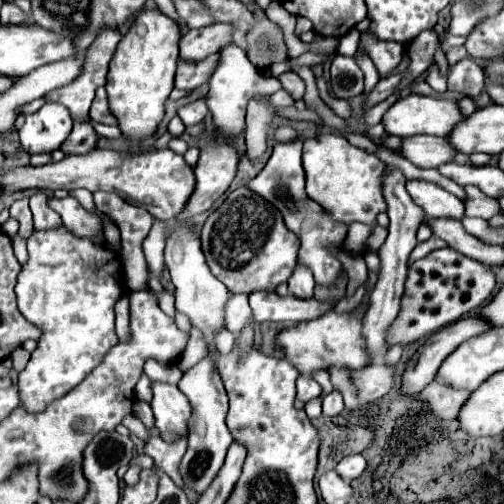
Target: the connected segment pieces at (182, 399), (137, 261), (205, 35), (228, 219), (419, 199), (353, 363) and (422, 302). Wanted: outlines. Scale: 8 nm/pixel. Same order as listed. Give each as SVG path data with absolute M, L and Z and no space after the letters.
M153 381L153 401L151 409L155 413L155 427L161 431L163 439L171 441L177 435L187 433L187 419L191 415L191 405L177 385Z
M95 191L93 193L93 201L95 201L95 207L97 211L101 211L101 215L107 215L111 217L119 231L121 231L121 259L123 259L123 277L125 277L125 283L129 285L131 291L139 291L139 289L147 289L149 285L149 267L147 267L147 261L145 261L145 253L143 253L143 241L153 225L153 217L143 211L143 207L137 207L129 201L125 201L123 197L119 197L117 193L105 193L105 191Z
M213 23L203 29L191 29L187 35L181 37L179 51L181 59L185 61L199 61L225 47L233 45L233 25L229 23Z
M239 187L229 193L223 205L205 221L201 247L211 273L225 283L231 293L273 291L289 279L297 263L299 237L287 229L277 207L249 187Z
M423 179L407 181L407 193L427 213L429 219L439 219L439 217L461 219L463 217L463 203L435 183L429 183Z
M367 305L357 307L355 311L341 313L341 311L327 311L327 315L319 315L317 319L297 323L293 327L285 327L277 339L275 347L283 351L287 361L305 377L315 371L329 371L331 367L345 367L345 369L361 369L371 365L375 359L367 355L365 335L363 335L363 315Z
M451 247L431 251L427 257L415 261L405 279L405 291L401 297L401 309L391 329L387 329L387 347L411 345L421 337L451 325L477 309L493 291L495 275L491 267L459 255Z

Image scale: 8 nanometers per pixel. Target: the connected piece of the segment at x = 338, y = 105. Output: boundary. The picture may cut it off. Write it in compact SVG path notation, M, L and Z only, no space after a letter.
M323 77L316 78L316 85L320 98L329 106L339 117L349 119L352 116L352 108L347 100L332 97L328 91L326 80Z

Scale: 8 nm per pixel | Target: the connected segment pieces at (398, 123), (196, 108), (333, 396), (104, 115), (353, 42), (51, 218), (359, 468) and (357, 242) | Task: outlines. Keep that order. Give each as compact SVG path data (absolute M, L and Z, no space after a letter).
M407 95L393 103L383 115L387 131L437 131L437 133L387 133L397 137L407 135L447 135L455 123L463 119L457 101L431 99L423 95Z
M201 97L201 99L197 99L197 101L193 101L193 103L187 103L185 107L181 107L181 109L177 111L177 115L181 117L181 121L183 121L185 125L195 125L195 123L201 123L201 121L205 119L207 111L209 111L209 107L207 107L207 97Z
M333 389L333 393L329 393L329 395L323 399L323 415L333 417L333 415L339 415L343 409L345 409L343 397L341 397L341 393L339 393L337 389Z
M103 87L97 91L89 115L91 115L93 121L105 123L105 125L117 125L117 119L111 115L111 111L109 111L109 107L107 107L107 95L105 95L105 89L103 89Z
M353 27L345 37L341 37L341 45L337 47L337 53L343 53L343 55L349 55L353 57L355 51L357 51L357 41L359 41L359 31Z
M33 197L29 199L29 207L33 213L33 221L35 221L35 229L51 229L51 227L59 227L61 225L61 217L47 205L49 197Z
M347 455L339 461L339 465L335 467L335 471L345 479L345 481L353 481L357 479L367 467L367 461L363 455Z
M353 223L349 227L349 233L347 233L341 249L347 251L347 253L361 253L363 251L363 243L369 237L369 233L371 233L371 229L365 227L363 223Z

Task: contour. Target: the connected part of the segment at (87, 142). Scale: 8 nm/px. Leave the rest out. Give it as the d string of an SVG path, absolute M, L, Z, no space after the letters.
M75 121L71 135L63 141L61 151L65 155L81 155L95 149L97 133L91 127L91 121Z

